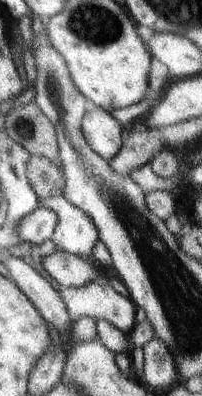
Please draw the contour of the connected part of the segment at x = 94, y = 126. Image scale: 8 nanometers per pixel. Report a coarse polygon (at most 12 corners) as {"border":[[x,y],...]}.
{"border":[[89,107],[82,133],[91,150],[111,162],[121,150],[122,125]]}

